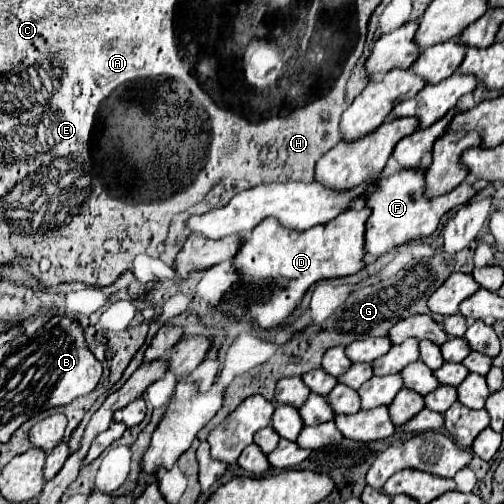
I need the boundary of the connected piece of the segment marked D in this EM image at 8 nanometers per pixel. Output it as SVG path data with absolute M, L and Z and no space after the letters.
M350 208L328 224L318 224L318 228L308 228L306 232L288 232L274 218L264 218L250 236L242 238L232 258L240 278L222 296L220 308L234 318L242 318L248 310L258 328L278 328L292 316L312 284L324 278L350 276L364 268L364 228L368 216L370 208Z

